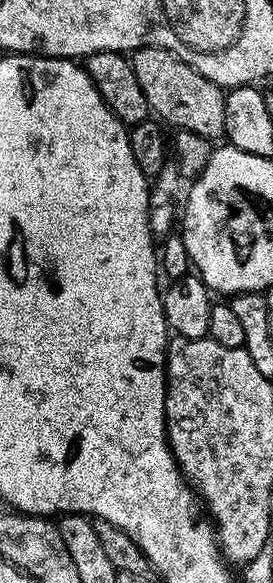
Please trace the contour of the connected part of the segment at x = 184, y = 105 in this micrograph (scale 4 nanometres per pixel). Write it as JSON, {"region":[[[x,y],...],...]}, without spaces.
{"region":[[[140,47],[131,52],[130,62],[142,93],[146,93],[149,108],[169,128],[172,126],[172,129],[189,130],[211,141],[224,135],[225,92],[214,81],[202,77],[202,73],[194,70],[189,63],[161,47]]]}

